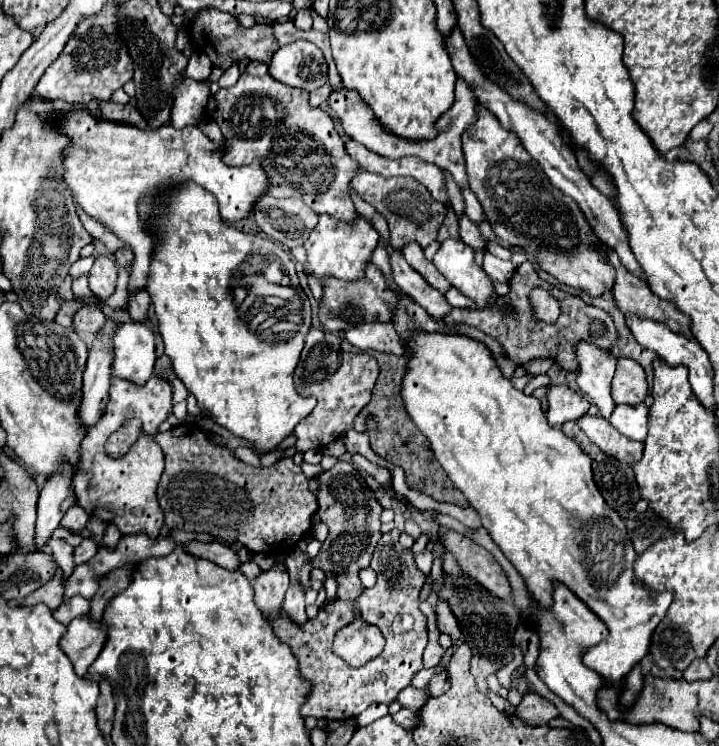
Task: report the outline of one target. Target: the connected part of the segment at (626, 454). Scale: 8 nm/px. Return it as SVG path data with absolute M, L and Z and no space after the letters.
M584 415L584 419L582 417L578 419L578 425L580 425L580 429L584 429L586 437L594 445L598 445L604 453L616 457L620 463L634 465L636 461L640 461L642 451L644 451L644 443L626 439L622 433L612 429L612 425L606 419Z

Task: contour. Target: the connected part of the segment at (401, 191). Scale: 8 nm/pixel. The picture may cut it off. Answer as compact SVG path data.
M362 169L352 179L352 187L360 199L370 203L388 221L390 245L392 245L392 249L398 249L398 253L402 253L404 245L414 243L414 241L422 249L426 249L432 241L436 241L436 235L438 235L438 229L444 221L446 209L440 201L436 201L428 193L428 189L424 185L416 183L414 179L404 179L404 177L386 179L386 177L380 177L380 175L374 175L374 173Z

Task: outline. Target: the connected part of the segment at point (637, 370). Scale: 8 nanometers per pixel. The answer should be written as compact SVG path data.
M618 359L612 379L612 399L620 405L642 403L648 395L648 381L644 369L632 359Z

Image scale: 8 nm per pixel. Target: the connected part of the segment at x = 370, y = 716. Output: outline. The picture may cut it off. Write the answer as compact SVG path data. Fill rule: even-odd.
M372 705L364 713L360 713L360 717L356 721L358 721L358 725L370 725L372 721L376 721L376 719L380 719L384 715L388 715L388 707L386 705Z

